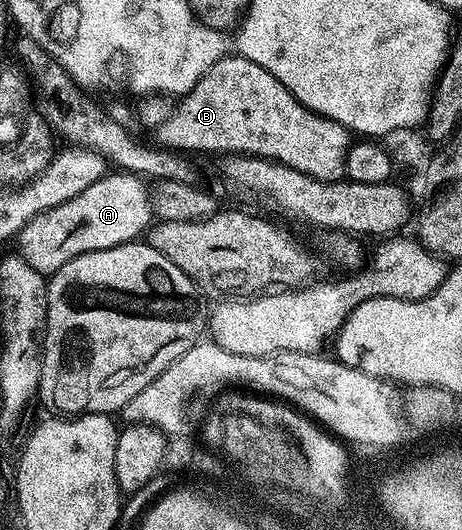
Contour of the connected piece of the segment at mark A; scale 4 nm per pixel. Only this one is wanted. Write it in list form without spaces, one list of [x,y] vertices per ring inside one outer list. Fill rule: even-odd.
[[[121,170],[111,171],[104,178],[92,182],[88,190],[81,194],[76,194],[76,198],[68,198],[68,202],[60,202],[60,206],[52,206],[36,218],[32,218],[24,227],[18,231],[16,237],[17,255],[32,266],[32,270],[43,274],[52,274],[64,266],[64,262],[72,262],[80,254],[88,254],[96,250],[108,250],[121,244],[128,244],[137,241],[149,229],[152,223],[152,213],[150,210],[150,195],[147,187],[139,177]]]

